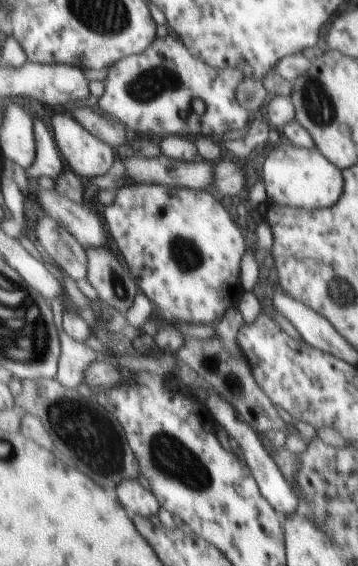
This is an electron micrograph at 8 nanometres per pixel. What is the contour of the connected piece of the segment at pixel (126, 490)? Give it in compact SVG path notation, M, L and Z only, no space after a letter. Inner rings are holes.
M122 480L116 491L119 493L120 501L128 505L128 513L132 513L132 517L142 515L148 518L158 515L161 506L159 499L151 489L142 487L138 480Z

